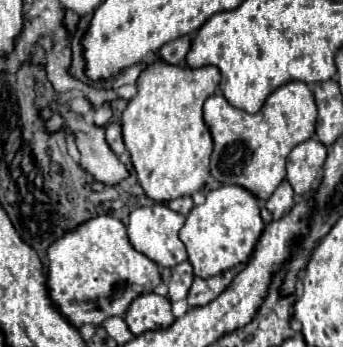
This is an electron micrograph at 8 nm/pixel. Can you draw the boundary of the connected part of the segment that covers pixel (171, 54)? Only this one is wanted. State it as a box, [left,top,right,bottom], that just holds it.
[157,36,191,64]

